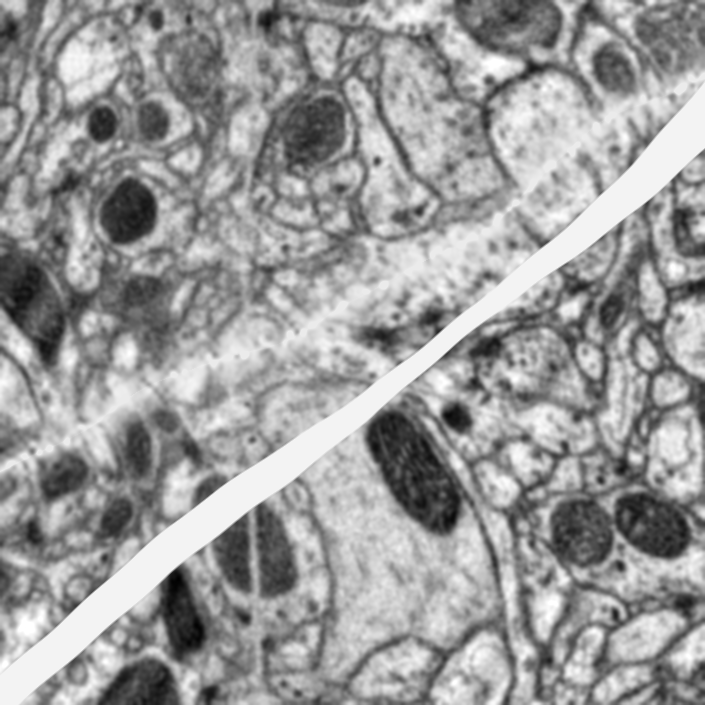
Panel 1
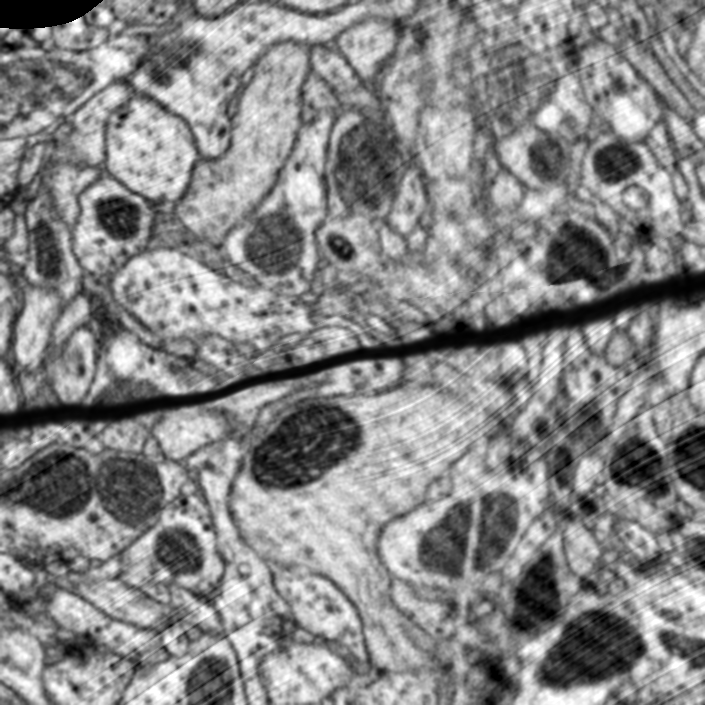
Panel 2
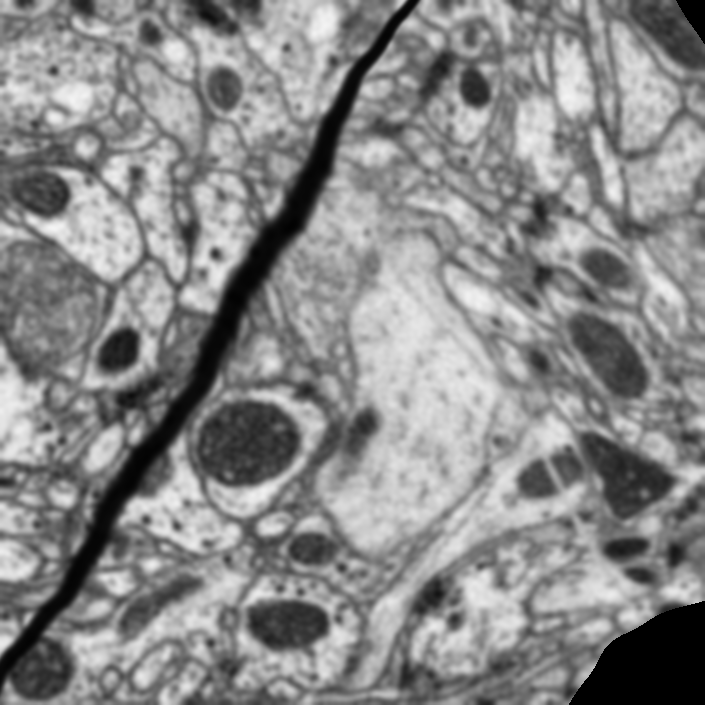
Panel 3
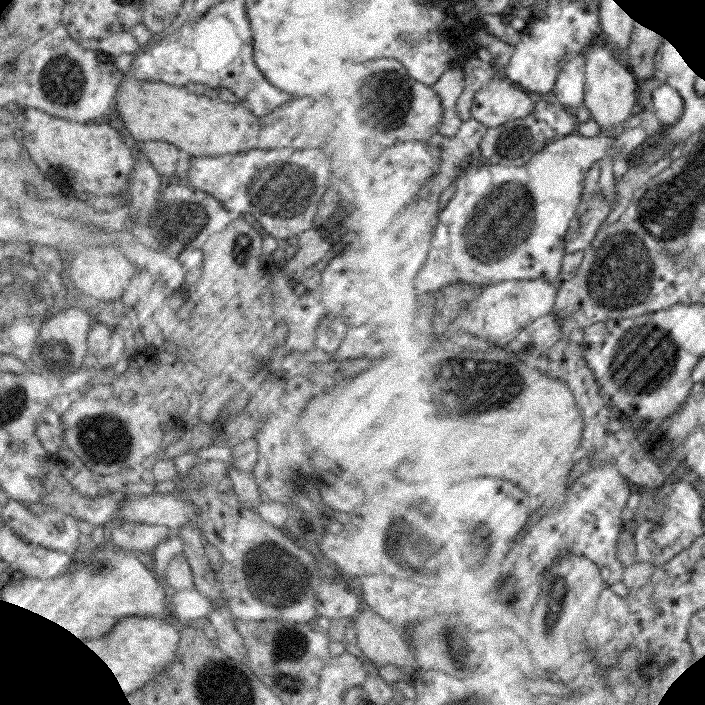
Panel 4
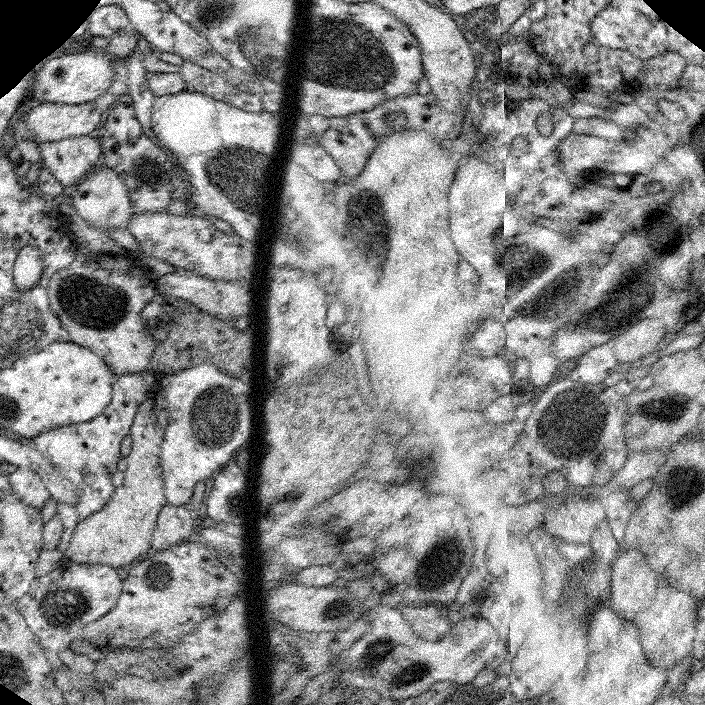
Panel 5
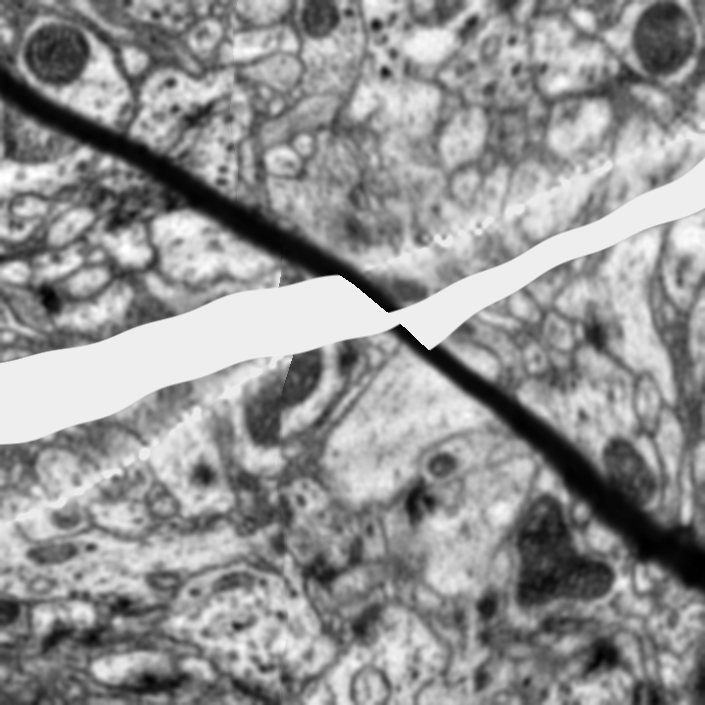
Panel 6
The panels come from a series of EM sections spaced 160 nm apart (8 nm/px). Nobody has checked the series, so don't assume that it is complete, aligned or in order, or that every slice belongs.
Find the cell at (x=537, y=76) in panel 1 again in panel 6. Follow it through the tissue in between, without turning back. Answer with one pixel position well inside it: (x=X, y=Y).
(x=73, y=83)

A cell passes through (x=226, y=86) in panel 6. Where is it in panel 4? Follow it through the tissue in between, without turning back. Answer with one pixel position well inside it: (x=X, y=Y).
(x=214, y=51)

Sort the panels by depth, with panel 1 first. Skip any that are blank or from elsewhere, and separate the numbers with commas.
1, 2, 4, 5, 3, 6

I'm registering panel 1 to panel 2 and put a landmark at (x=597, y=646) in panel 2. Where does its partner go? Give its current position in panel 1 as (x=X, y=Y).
(x=139, y=704)

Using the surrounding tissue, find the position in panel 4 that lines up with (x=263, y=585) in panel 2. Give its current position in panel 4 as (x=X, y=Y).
(x=620, y=450)

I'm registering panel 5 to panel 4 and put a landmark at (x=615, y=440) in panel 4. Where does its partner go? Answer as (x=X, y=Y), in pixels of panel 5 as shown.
(x=432, y=89)

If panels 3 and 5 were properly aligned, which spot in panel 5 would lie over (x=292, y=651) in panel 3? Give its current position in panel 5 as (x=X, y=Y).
(x=361, y=31)

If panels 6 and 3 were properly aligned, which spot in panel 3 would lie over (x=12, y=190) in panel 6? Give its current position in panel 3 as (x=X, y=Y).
(x=43, y=417)

